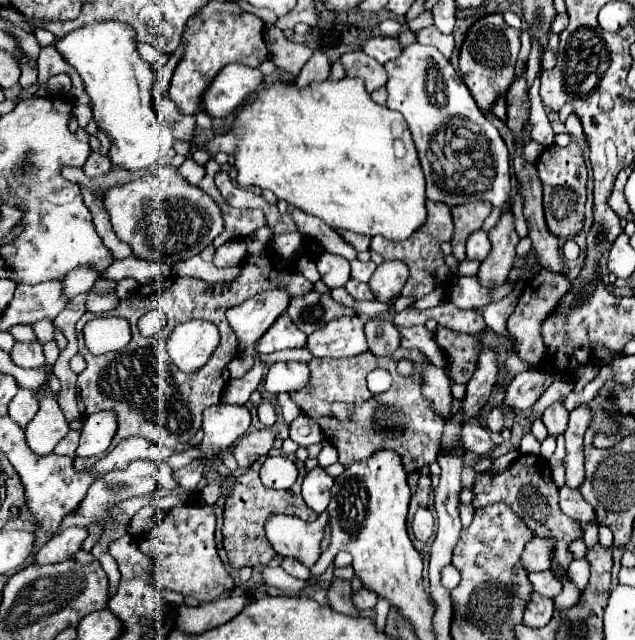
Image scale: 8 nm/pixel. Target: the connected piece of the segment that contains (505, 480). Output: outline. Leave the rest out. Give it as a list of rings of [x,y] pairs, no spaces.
[[[519,455],[509,469],[503,473],[481,473],[475,477],[471,487],[473,491],[473,507],[485,507],[487,503],[503,501],[507,503],[523,523],[533,531],[535,537],[551,537],[555,541],[551,555],[551,573],[567,575],[567,567],[573,561],[569,553],[569,543],[583,537],[583,527],[577,525],[571,517],[563,515],[559,509],[559,489],[551,479],[551,467],[543,457],[537,455]]]

